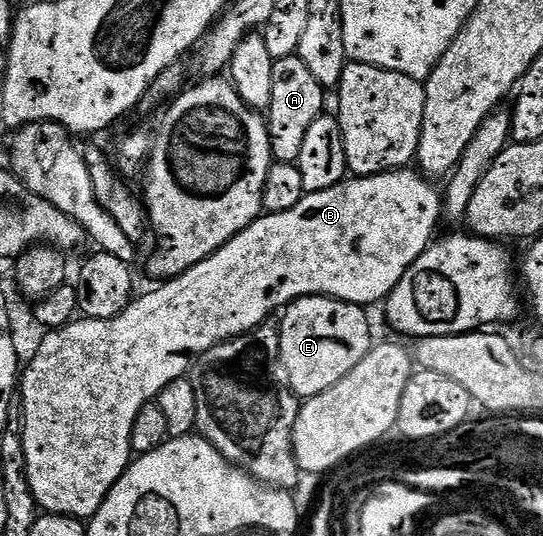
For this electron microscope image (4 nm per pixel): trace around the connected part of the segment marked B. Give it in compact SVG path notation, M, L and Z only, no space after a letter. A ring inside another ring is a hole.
M413 168L389 169L387 173L377 173L371 177L351 176L343 180L340 185L328 187L328 191L308 193L292 207L292 211L283 213L266 213L253 221L244 231L236 234L224 247L220 247L208 259L196 263L188 272L179 277L169 278L158 291L143 297L135 296L130 305L120 314L107 321L91 321L89 319L74 319L69 324L58 329L51 329L47 337L38 345L30 366L25 366L20 377L20 401L22 397L22 450L26 456L26 481L35 501L46 513L59 513L62 517L77 517L89 519L104 503L104 499L112 491L112 487L124 475L124 471L132 460L130 440L132 427L136 423L136 415L145 405L151 404L159 393L176 379L187 376L192 369L192 359L197 359L212 347L222 341L230 341L233 337L243 337L245 333L252 333L260 325L267 324L274 312L285 310L286 306L302 297L334 297L338 301L347 301L353 305L371 307L385 302L390 292L400 283L404 271L416 263L416 259L435 240L434 228L438 220L444 217L444 197L441 192L434 190L435 182L427 179L421 172Z

